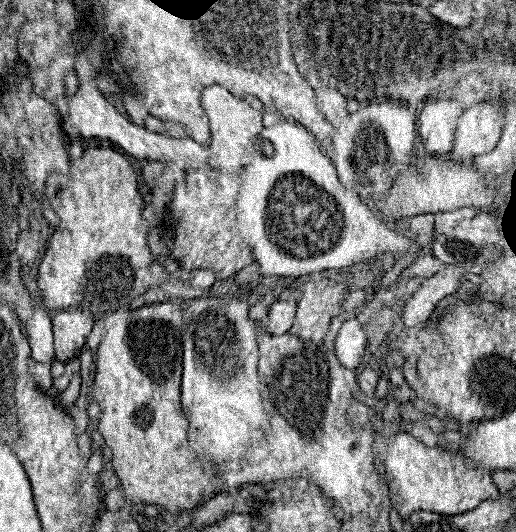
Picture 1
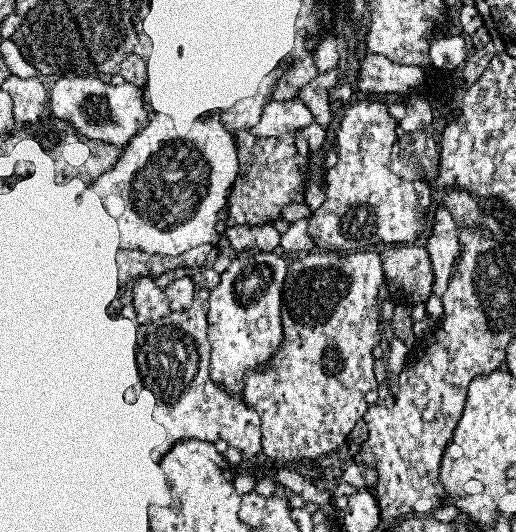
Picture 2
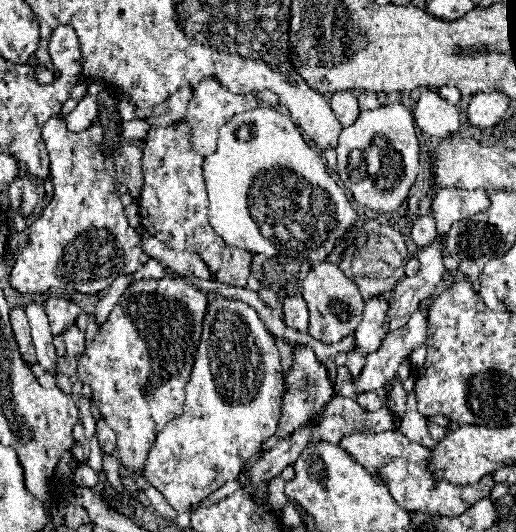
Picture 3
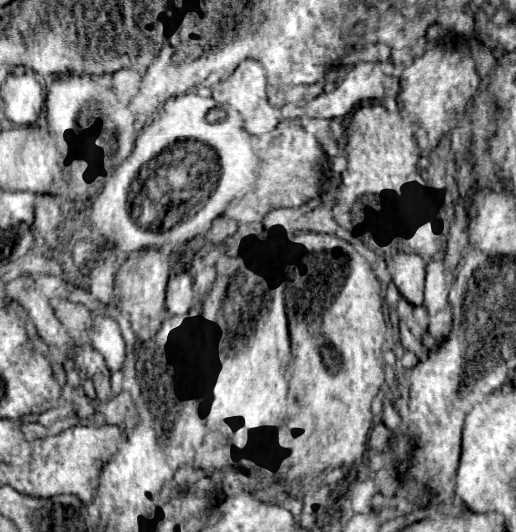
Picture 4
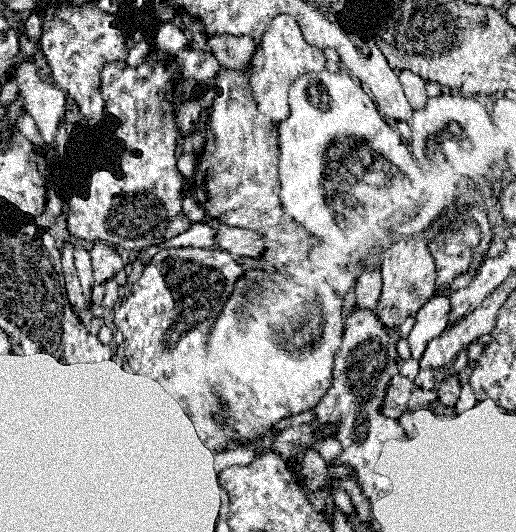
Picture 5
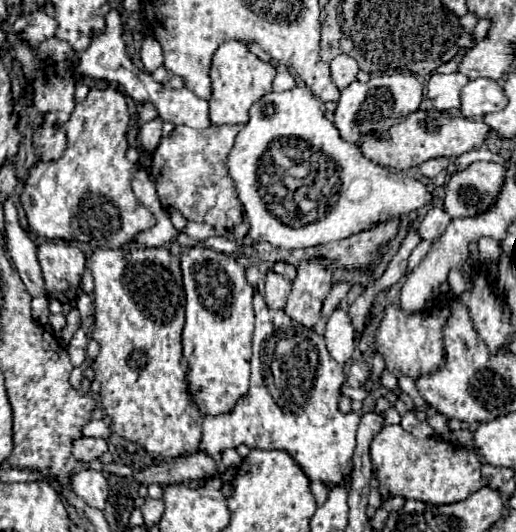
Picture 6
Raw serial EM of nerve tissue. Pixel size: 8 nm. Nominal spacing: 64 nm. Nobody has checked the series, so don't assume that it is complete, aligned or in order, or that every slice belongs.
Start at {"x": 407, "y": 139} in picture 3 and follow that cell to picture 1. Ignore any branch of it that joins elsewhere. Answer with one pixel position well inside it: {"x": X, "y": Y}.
{"x": 368, "y": 154}

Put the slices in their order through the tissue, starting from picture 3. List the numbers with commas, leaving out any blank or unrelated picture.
3, 5, 4, 1, 6, 2

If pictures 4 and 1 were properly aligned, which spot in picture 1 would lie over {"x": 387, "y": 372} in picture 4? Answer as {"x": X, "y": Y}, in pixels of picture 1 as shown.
{"x": 94, "y": 424}

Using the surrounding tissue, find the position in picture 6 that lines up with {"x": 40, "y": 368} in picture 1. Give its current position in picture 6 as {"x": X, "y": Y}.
{"x": 36, "y": 304}

